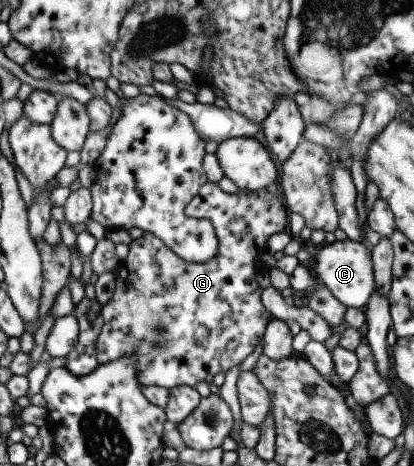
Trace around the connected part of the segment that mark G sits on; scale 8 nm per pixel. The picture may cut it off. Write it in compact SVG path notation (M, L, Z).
M207 182L199 188L198 194L185 206L184 215L194 219L210 221L216 241L218 241L216 254L204 263L190 263L176 256L167 246L164 246L162 241L159 241L156 237L152 237L150 233L144 232L141 237L131 241L126 258L122 261L118 261L116 265L116 274L114 275L114 279L116 280L114 292L110 300L104 303L100 309L103 324L101 325L99 334L94 340L97 362L99 365L106 365L109 361L114 361L119 357L125 357L133 353L133 355L135 355L136 379L139 381L139 385L142 386L156 385L161 388L170 389L181 385L194 387L196 382L202 380L209 383L211 377L216 375L216 373L220 373L220 371L226 373L227 369L239 364L244 357L258 345L258 342L261 341L266 324L274 320L274 317L269 315L268 312L264 310L264 306L260 304L260 292L262 290L256 282L256 273L266 267L261 262L261 256L267 253L265 243L268 237L274 233L286 232L286 211L281 207L278 195L268 192L266 188L256 189L256 191L238 188L238 193L228 194L216 187L216 184Z

